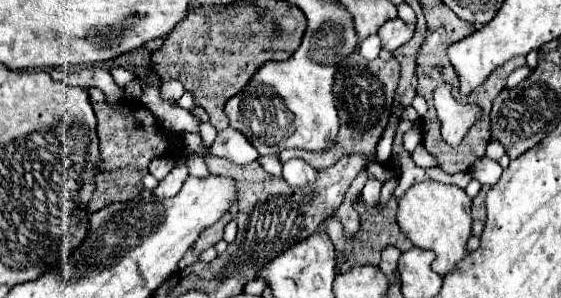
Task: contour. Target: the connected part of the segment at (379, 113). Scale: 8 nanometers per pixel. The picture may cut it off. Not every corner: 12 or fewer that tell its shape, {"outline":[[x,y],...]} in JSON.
{"outline":[[358,51],[338,67],[338,147],[282,151],[326,169],[344,155],[380,163],[400,79],[396,59]]}

